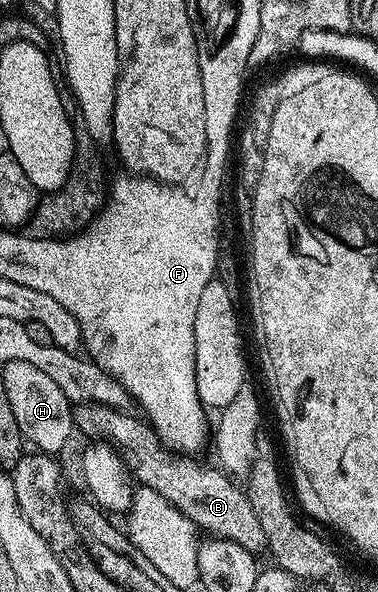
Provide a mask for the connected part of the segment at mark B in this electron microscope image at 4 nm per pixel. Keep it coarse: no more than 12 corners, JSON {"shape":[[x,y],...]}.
{"shape":[[75,404],[79,434],[109,443],[139,485],[209,536],[266,549],[245,490],[168,449],[145,420]]}

